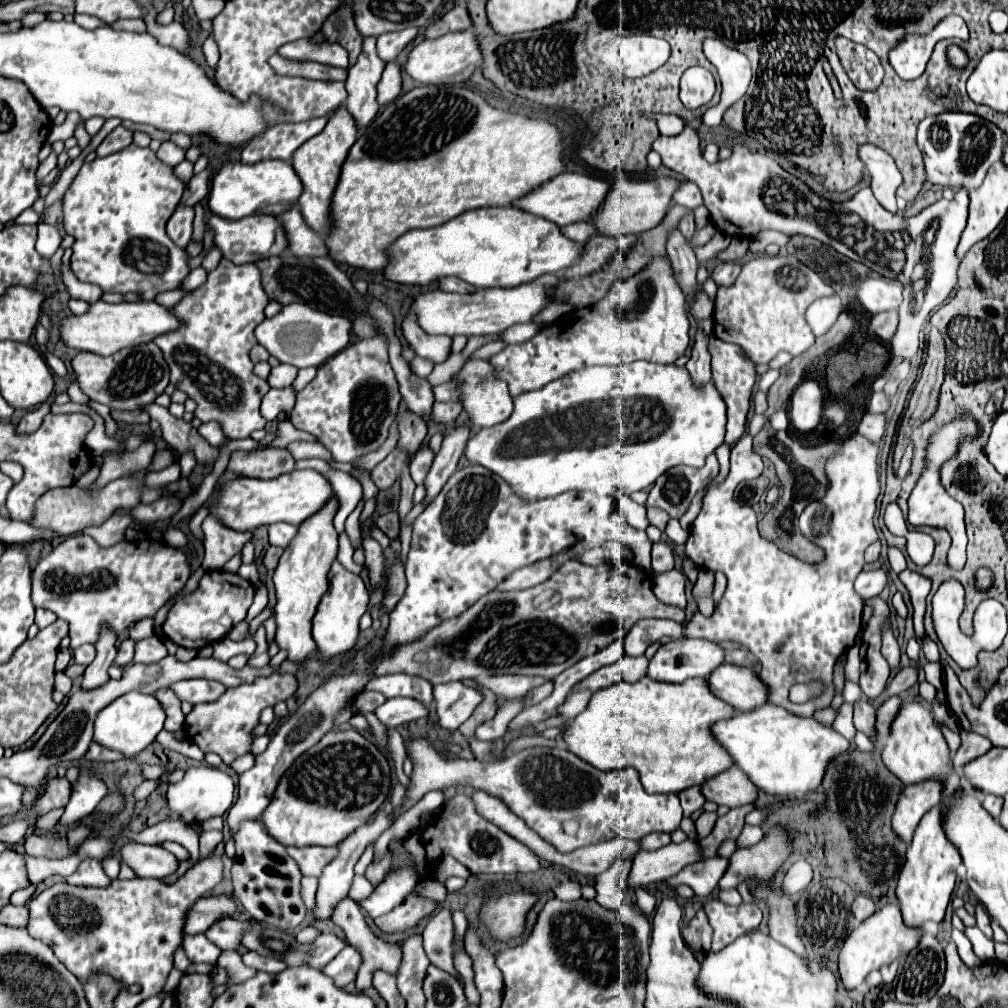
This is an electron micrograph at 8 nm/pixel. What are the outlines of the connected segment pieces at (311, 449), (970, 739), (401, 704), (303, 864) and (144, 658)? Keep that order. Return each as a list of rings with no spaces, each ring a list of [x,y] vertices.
[[[290,443],[288,449],[294,455],[294,459],[312,459],[312,457],[318,457],[318,459],[324,459],[326,463],[334,463],[334,459],[326,453],[322,443]]]
[[[962,731],[960,733],[962,737],[962,745],[960,749],[956,751],[956,755],[952,757],[952,763],[954,763],[954,769],[958,773],[962,773],[962,767],[968,765],[970,761],[986,755],[990,749],[992,749],[992,743],[986,739],[986,737],[980,737],[978,733],[970,733],[970,731]]]
[[[394,697],[394,699],[388,699],[384,705],[380,705],[376,715],[378,715],[378,719],[380,719],[380,723],[384,727],[394,729],[394,727],[398,727],[402,723],[426,717],[428,711],[426,711],[426,707],[422,703],[416,703],[416,699]]]
[[[288,847],[288,855],[296,859],[300,871],[308,877],[320,877],[324,863],[336,855],[336,847]]]
[[[152,635],[148,639],[142,639],[136,643],[136,655],[134,663],[156,663],[168,655],[164,643],[160,637]]]

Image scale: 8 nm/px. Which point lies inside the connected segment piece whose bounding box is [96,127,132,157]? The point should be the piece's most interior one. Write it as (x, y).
(119, 138)

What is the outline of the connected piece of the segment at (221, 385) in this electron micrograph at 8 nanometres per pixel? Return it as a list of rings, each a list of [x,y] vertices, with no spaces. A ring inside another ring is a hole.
[[[222,259],[220,265],[208,273],[208,281],[190,291],[176,307],[176,315],[184,321],[184,325],[178,331],[172,331],[168,335],[160,335],[154,343],[162,349],[164,359],[170,365],[170,383],[184,391],[190,399],[196,401],[194,415],[202,421],[216,421],[222,427],[222,433],[226,439],[246,439],[252,431],[264,429],[266,419],[260,415],[260,403],[262,397],[268,393],[270,385],[266,379],[260,379],[254,375],[252,367],[254,363],[248,359],[250,349],[256,345],[254,329],[260,321],[264,321],[264,307],[268,303],[268,295],[264,293],[260,285],[260,271],[254,263],[236,265],[228,259]]]

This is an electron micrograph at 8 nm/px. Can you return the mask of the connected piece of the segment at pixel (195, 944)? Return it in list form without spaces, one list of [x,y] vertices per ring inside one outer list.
[[[204,933],[200,935],[186,935],[184,937],[184,951],[192,963],[210,963],[216,965],[216,959],[220,955],[220,947],[216,947]]]

